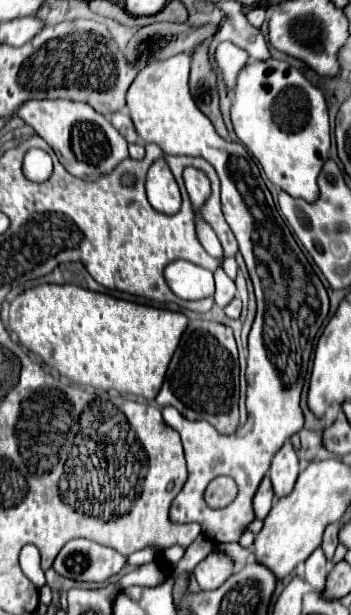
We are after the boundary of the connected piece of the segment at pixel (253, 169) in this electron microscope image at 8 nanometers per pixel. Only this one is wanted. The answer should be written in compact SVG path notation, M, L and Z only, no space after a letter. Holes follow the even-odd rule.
M180 53L166 61L148 63L130 85L126 103L134 127L144 143L156 143L168 155L202 157L216 169L222 189L222 213L236 235L256 291L258 313L248 335L250 355L246 369L246 425L234 434L220 435L207 421L190 421L174 407L162 409L164 421L182 437L188 463L188 481L172 501L170 521L200 523L202 533L208 539L228 543L238 541L244 527L254 519L252 497L266 475L274 453L278 453L284 441L298 433L304 425L300 393L308 371L314 335L328 317L328 309L322 309L322 297L318 297L318 285L322 285L322 281L314 273L290 229L284 227L286 221L276 211L274 199L260 179L258 165L244 145L232 141L228 143L218 137L214 125L210 125L206 115L202 115L196 107L188 89L190 61L188 53ZM218 475L230 475L238 485L238 497L224 509L212 509L204 501L208 483Z

